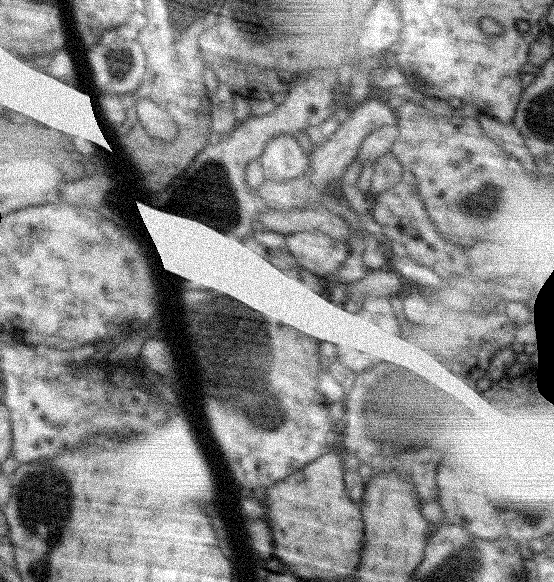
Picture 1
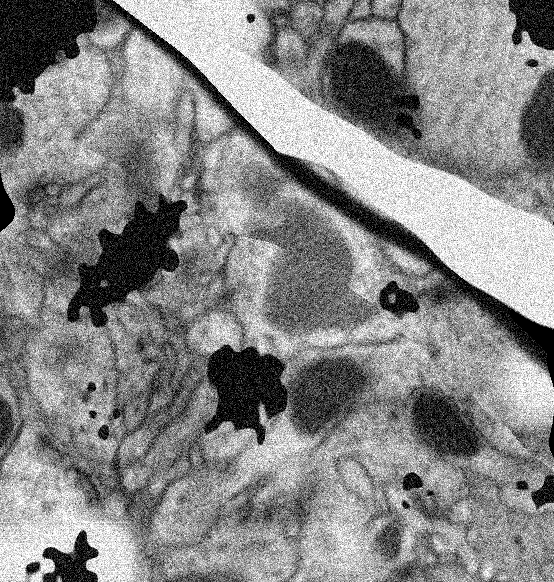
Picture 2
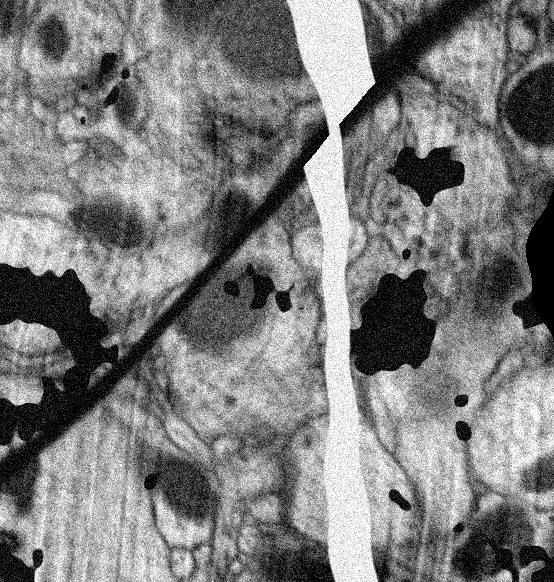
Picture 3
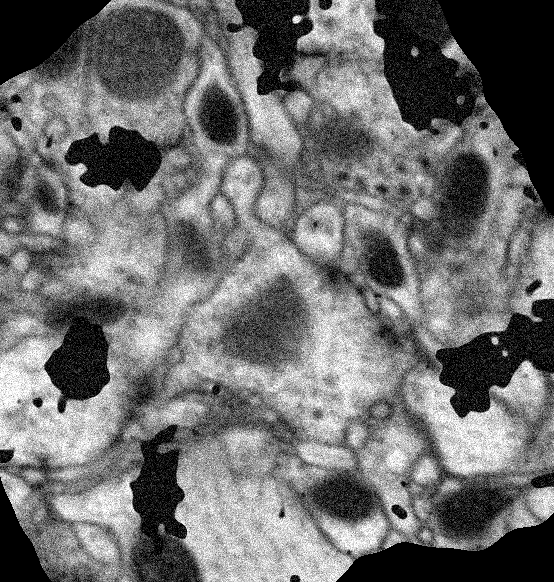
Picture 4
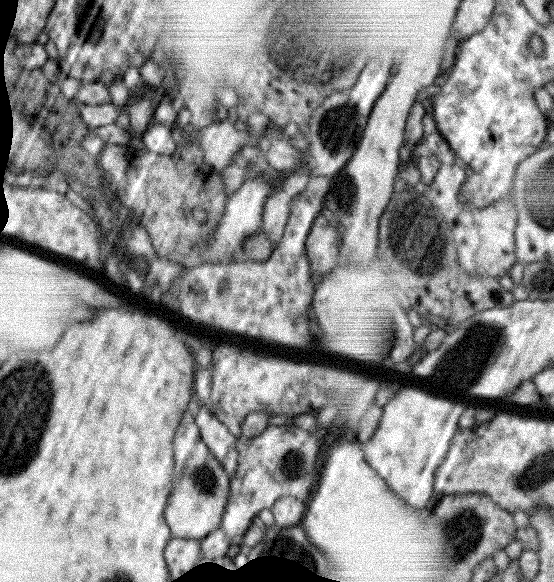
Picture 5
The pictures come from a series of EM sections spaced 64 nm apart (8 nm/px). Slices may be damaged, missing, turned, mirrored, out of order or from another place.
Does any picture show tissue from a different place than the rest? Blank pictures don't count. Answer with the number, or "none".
none

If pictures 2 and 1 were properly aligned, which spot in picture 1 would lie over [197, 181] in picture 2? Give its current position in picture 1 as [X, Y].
[327, 412]

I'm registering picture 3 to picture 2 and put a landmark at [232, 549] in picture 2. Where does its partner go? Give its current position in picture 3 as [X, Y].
[262, 97]

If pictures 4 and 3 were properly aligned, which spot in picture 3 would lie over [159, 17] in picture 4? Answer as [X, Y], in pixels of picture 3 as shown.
[374, 21]

